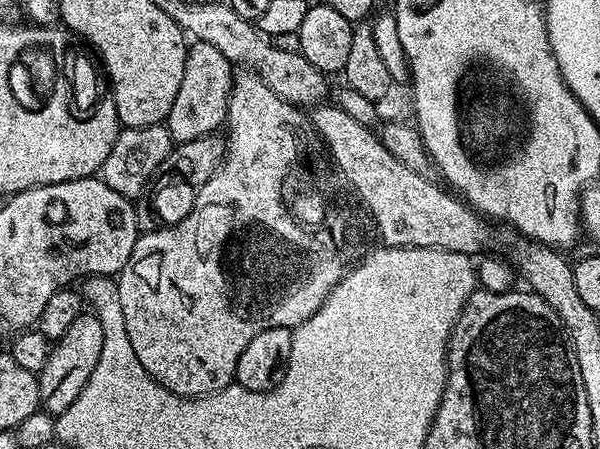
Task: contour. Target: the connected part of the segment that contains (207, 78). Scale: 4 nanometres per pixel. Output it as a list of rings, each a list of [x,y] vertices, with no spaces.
[[[196,41],[188,49],[185,60],[185,76],[181,76],[181,88],[177,88],[177,100],[173,100],[173,108],[167,114],[165,123],[167,131],[171,133],[172,143],[178,144],[214,135],[215,129],[218,126],[220,129],[226,123],[232,81],[233,65],[217,48],[213,48],[211,44]]]

